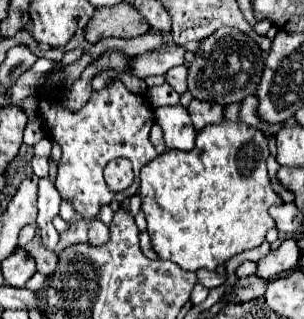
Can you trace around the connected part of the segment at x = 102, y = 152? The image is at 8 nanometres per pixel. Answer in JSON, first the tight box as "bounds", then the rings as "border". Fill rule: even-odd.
{"bounds":[37,79,157,217],"border":[[[113,79],[105,89],[93,91],[93,97],[85,103],[85,107],[81,107],[81,111],[69,111],[59,99],[49,97],[39,97],[37,105],[37,117],[63,151],[55,187],[63,199],[69,199],[73,203],[75,211],[81,217],[95,217],[101,205],[111,203],[113,199],[121,203],[137,193],[141,167],[157,157],[157,151],[149,141],[149,131],[155,123],[155,113],[149,101],[145,101],[141,95],[131,93],[121,79]],[[119,157],[131,161],[135,179],[129,189],[113,193],[103,181],[103,167],[111,159]]]}

